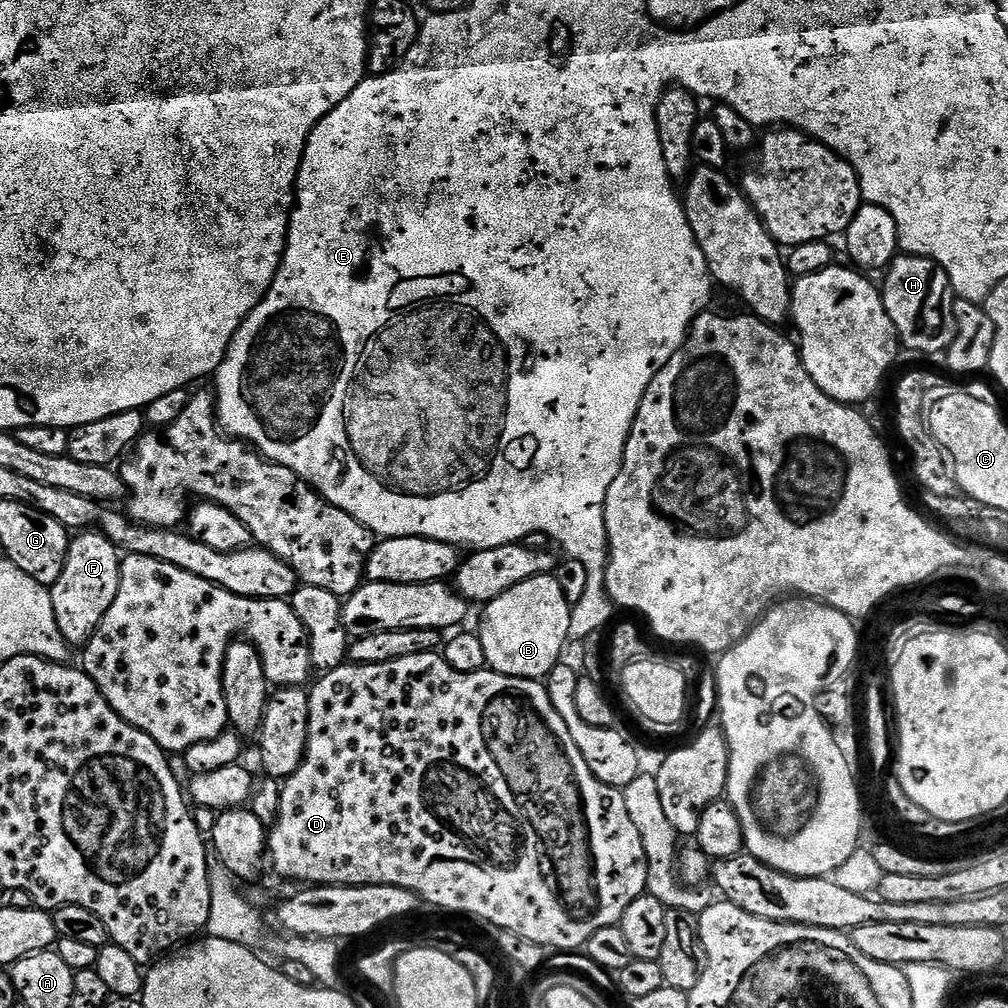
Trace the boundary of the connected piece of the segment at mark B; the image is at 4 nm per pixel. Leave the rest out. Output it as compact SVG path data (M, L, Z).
M555 575L535 576L518 586L514 590L506 590L498 598L483 605L484 617L480 620L478 635L482 642L482 650L486 650L486 665L491 671L507 676L517 676L527 680L543 681L554 670L554 666L561 663L564 647L570 644L570 618L573 605L566 602L566 594L562 594L562 586L558 586Z

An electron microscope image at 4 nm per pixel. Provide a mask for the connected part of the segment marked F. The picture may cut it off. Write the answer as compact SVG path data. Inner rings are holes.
M84 530L69 539L62 574L58 574L58 582L50 585L54 622L58 622L58 630L62 630L62 638L69 646L88 644L102 618L106 618L106 610L114 606L120 585L121 559L118 549L98 530Z

